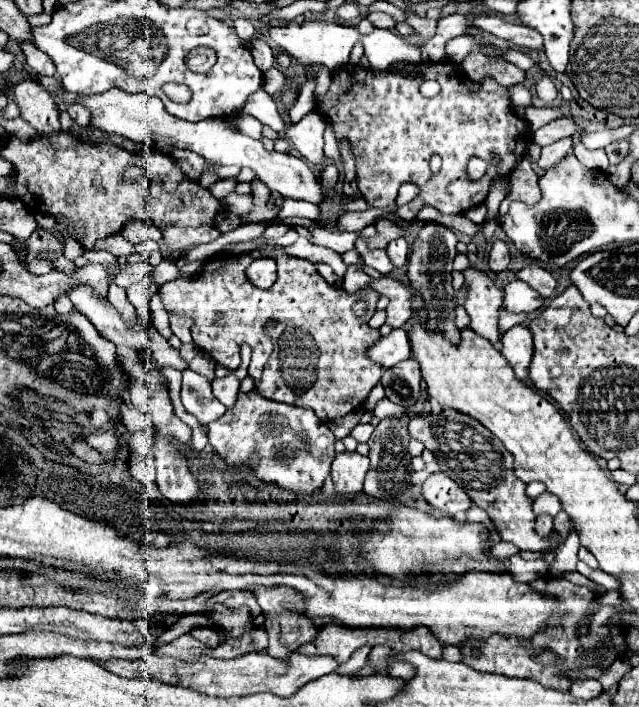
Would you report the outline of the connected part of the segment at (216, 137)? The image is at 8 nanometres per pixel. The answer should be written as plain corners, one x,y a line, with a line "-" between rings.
58,82
58,92
56,96
64,102
64,104
82,104
86,110
90,110
92,114
92,126
102,130
102,132
110,132
110,134
118,134
124,136
132,142
160,142
164,140
168,146
176,146
176,148
186,148
192,150
196,154
200,154
202,158
206,158
212,164
222,164
222,166
248,166
256,172
256,176
274,192
280,192
284,198
292,198
292,200
306,200
312,204
322,204
326,200
324,196
324,188
318,182
316,174
308,168
308,164
292,154
280,154
280,152
268,152
260,140
254,140
250,136
244,136
236,130
232,130
228,126
226,120
216,120
216,118
208,118
208,120
200,120
196,124
186,122
186,120
178,120
174,116
170,116
164,110
164,104
160,98
152,96
152,94
126,94
118,88
112,88
108,92
102,94
92,94
92,96
84,96
84,94
74,94
68,92
62,82

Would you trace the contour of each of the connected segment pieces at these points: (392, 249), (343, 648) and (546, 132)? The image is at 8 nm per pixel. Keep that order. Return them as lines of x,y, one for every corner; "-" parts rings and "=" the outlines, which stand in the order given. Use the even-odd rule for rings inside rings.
392,240
392,244
388,244
388,256
392,260
392,264
396,268
402,268
408,262
408,254
410,254
410,246
406,244
406,240
=
338,624
324,626
318,632
318,638
306,646
302,646
298,652
306,656
332,656
338,662
346,662
350,654
368,644
364,630
348,630
=
560,118
560,120
552,120
546,126
542,126
540,130
532,132
532,140
538,146
548,146
548,144
554,144
556,140
562,140
562,138
572,136
578,130
582,130
582,126
578,126
574,120

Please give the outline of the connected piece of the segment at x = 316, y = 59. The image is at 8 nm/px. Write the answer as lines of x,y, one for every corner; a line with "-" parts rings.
304,22
304,24
288,24
286,28
270,28
270,38
282,48
286,50
296,62
300,64
324,64
330,70
342,68
348,64
350,58
350,50
352,46
362,38
362,34
356,28
350,26
342,26
336,22

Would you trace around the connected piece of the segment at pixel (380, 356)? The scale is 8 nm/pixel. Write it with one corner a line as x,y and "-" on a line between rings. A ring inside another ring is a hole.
396,328
392,330
388,336
382,336
370,350
368,356
382,364
384,368
392,368
402,360
408,360
412,354
410,348
410,338
408,338
408,330
406,328

